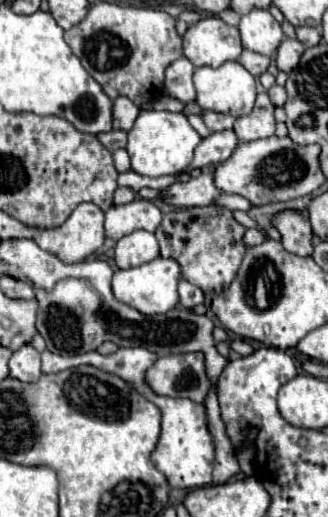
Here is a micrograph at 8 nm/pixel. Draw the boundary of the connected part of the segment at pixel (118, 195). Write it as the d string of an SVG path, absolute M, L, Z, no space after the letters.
M118 188L114 192L114 204L128 204L136 198L136 192L132 188Z

